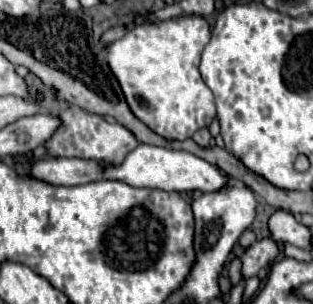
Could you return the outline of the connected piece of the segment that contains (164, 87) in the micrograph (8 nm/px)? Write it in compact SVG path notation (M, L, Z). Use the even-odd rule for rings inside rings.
M179 16L161 24L135 26L123 38L115 40L109 46L109 68L119 80L131 112L147 128L151 128L155 134L159 134L169 142L187 140L197 130L209 128L209 124L215 120L213 92L205 86L199 74L199 60L205 46L209 44L209 38L211 38L211 28L203 16Z

